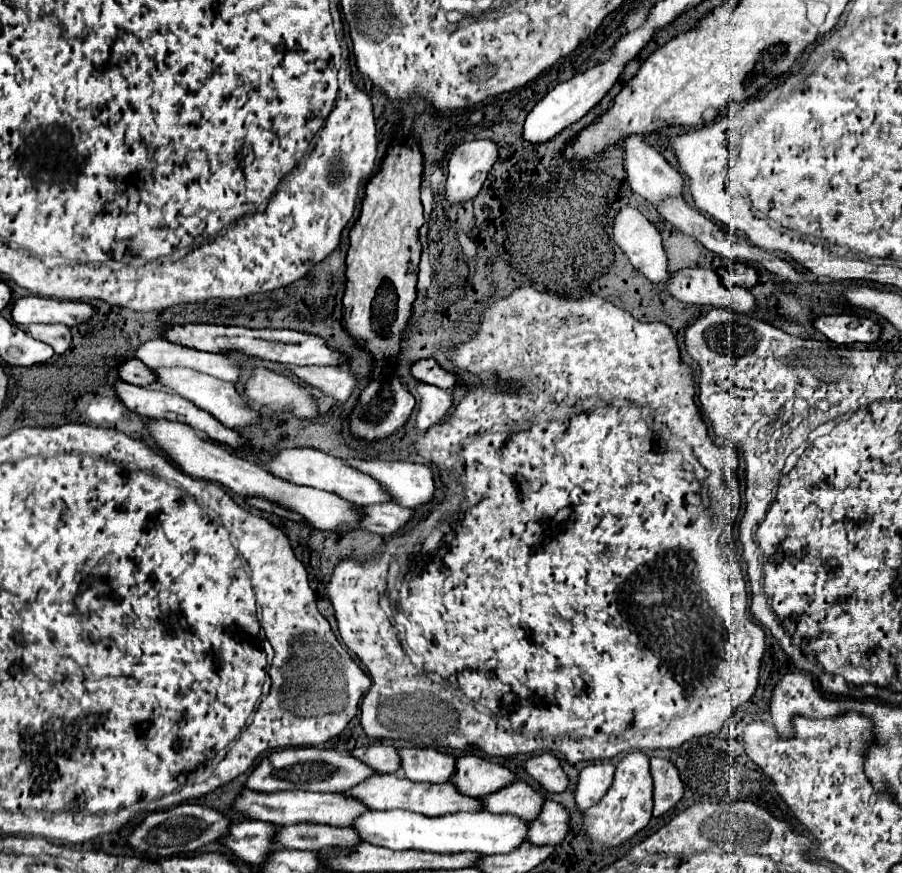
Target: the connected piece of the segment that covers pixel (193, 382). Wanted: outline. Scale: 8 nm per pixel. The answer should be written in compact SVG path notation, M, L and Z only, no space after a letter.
M156 367L152 369L156 377L156 385L192 401L196 407L208 411L212 417L216 417L226 427L238 427L238 425L250 425L258 419L258 413L244 401L242 395L234 391L234 385L216 377L208 377L204 373L192 371L192 369L180 369L180 367Z

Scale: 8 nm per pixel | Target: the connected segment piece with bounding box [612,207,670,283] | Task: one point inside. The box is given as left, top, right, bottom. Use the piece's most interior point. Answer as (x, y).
(633, 233)

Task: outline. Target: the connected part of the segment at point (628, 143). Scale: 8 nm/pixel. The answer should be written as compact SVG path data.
M628 135L622 141L622 151L624 151L624 171L628 175L628 183L632 191L642 195L650 203L660 203L660 199L672 197L672 195L682 195L682 175L660 155L656 153L654 147L646 145L640 135Z

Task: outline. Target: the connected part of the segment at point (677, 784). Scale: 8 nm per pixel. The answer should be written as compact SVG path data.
M652 757L650 759L650 775L654 781L654 809L652 815L658 817L662 813L666 813L668 809L672 809L684 795L684 785L678 777L676 767L666 761L666 759L658 759Z

